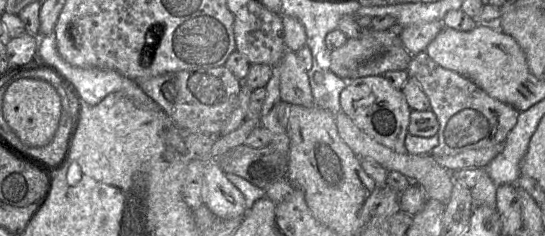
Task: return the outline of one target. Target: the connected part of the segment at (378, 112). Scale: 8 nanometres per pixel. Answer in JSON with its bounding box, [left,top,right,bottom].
[340,76,411,154]

